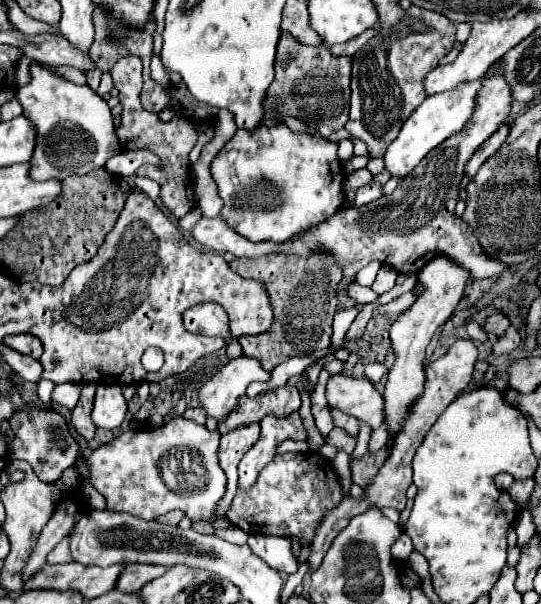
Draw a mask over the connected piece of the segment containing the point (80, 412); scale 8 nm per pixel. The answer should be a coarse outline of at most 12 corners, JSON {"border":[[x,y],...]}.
{"border":[[83,385],[71,423],[81,437],[91,441],[95,385]]}

